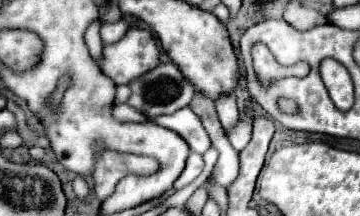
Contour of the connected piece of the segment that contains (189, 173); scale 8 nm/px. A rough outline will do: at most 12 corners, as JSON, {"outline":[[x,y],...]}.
{"outline":[[189,154],[183,174],[175,182],[175,190],[187,186],[203,172],[203,156]]}

